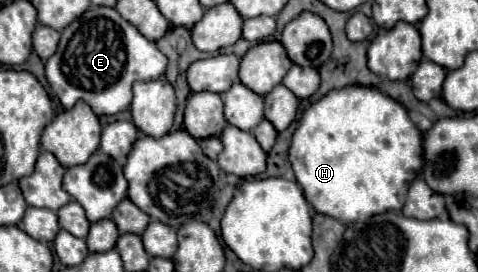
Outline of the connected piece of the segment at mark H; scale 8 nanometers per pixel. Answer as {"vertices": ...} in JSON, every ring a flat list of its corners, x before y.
{"vertices":[[349,85,329,91,323,99,313,103,299,119,293,133,289,161,307,203,327,217,350,224,367,221,375,213,401,211,407,199,407,187,423,167,421,133,409,119,407,109,395,99,383,95,377,89,365,89,361,85]]}

